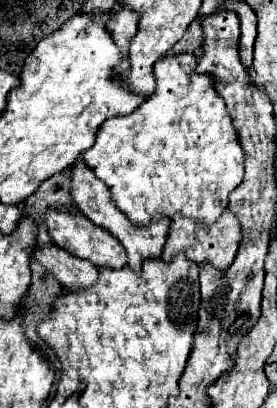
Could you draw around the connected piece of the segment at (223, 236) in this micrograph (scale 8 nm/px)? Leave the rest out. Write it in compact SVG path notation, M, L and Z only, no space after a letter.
M229 209L219 219L219 223L215 223L215 227L209 227L209 229L201 227L199 223L193 223L191 219L181 219L181 215L175 215L171 219L171 231L169 231L169 239L165 243L161 259L163 261L171 261L179 251L183 251L185 257L191 259L191 261L195 261L197 265L201 265L201 263L207 261L215 269L223 271L223 269L227 269L233 263L237 247L239 247L239 241L241 241L241 227L239 227L237 219L233 215L229 215Z

